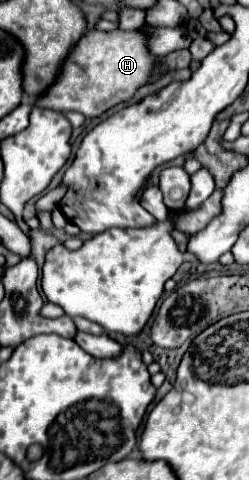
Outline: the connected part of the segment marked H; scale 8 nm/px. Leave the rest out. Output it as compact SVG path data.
M87 30L79 38L79 42L71 48L67 58L61 62L61 70L57 72L55 82L43 94L39 94L33 104L39 108L59 112L75 110L87 118L97 118L109 108L129 100L135 94L135 90L147 82L155 62L159 62L159 66L167 70L187 68L191 62L191 54L189 50L177 50L163 58L155 58L147 52L147 38L141 30L131 32Z

